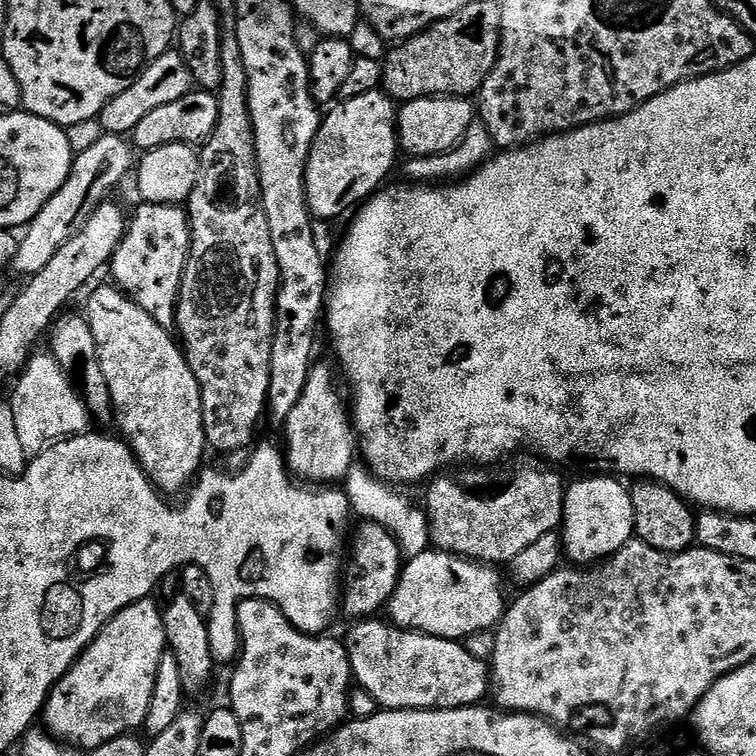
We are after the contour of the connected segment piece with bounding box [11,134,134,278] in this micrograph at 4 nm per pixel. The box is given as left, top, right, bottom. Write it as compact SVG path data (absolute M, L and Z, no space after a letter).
M104 135L90 150L79 153L72 161L72 169L58 194L42 206L42 210L36 215L35 220L27 225L26 231L20 240L20 245L16 251L16 257L12 260L11 271L21 272L24 278L36 276L40 270L45 269L46 262L66 246L66 242L94 214L94 210L99 204L113 195L112 191L124 180L124 175L131 173L134 168L134 148L131 143L123 136Z

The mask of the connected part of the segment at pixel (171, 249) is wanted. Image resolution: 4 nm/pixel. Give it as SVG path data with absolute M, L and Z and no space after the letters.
M141 203L136 213L131 213L128 228L124 232L118 250L112 255L110 265L111 279L115 287L124 295L130 297L134 303L146 310L159 326L172 330L176 326L176 307L182 286L182 274L186 270L188 255L192 249L192 231L188 221L187 211L175 204L146 204Z

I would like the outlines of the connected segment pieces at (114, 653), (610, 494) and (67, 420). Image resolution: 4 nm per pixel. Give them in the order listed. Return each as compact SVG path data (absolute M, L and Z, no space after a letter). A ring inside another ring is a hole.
M152 598L139 600L110 618L94 642L90 642L88 649L76 659L74 666L70 666L68 673L52 687L44 704L42 724L44 720L43 727L57 740L77 750L91 750L102 746L102 742L110 742L119 736L127 736L143 729L146 710L150 710L150 698L154 698L158 662L166 651L168 642L161 605L156 605L154 601Z
M603 475L569 483L564 494L564 556L572 559L569 561L576 566L592 566L603 562L609 556L616 555L622 546L634 538L636 527L631 491L627 487L623 488L619 479Z
M50 354L29 357L8 403L14 412L17 433L28 458L39 456L48 445L81 435L89 425L88 410L61 366ZM88 423L88 425L86 425Z

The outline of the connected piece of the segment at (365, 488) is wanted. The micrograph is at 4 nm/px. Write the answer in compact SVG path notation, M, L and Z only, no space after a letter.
M354 466L348 472L346 481L348 500L352 503L352 511L361 521L372 521L382 526L395 538L401 553L411 558L426 551L428 540L428 514L419 503L416 504L407 496L407 491L391 484L385 484L377 476L372 475L367 467Z

